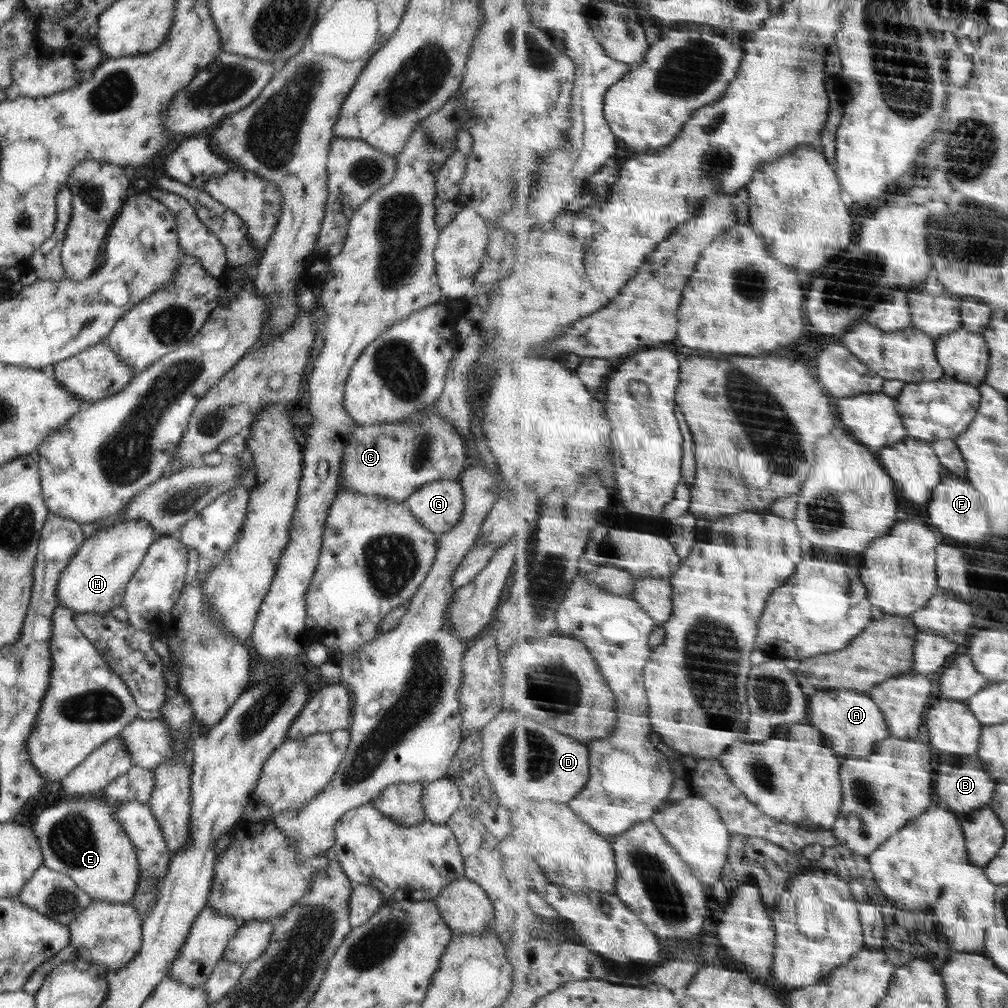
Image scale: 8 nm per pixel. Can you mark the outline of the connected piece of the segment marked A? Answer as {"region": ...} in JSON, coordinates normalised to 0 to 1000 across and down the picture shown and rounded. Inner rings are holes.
{"region":[[[822,684],[805,689],[804,718],[815,723],[819,736],[828,745],[839,750],[866,749],[872,738],[886,730],[875,701],[864,688],[847,684]]]}

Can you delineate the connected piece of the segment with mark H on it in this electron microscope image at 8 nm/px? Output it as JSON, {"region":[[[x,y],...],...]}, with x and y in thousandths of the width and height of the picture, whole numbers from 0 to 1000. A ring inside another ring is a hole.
{"region":[[[143,515],[123,516],[85,533],[69,560],[63,563],[55,581],[58,599],[68,603],[73,609],[110,609],[111,603],[122,599],[126,579],[133,573],[155,533],[152,521]]]}

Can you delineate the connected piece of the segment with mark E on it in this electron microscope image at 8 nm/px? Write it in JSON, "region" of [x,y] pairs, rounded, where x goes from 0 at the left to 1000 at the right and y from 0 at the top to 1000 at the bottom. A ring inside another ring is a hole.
{"region":[[[100,787],[60,796],[46,802],[32,820],[42,843],[43,858],[66,867],[89,891],[106,896],[127,896],[138,871],[137,850],[125,825],[114,811],[116,795]]]}

